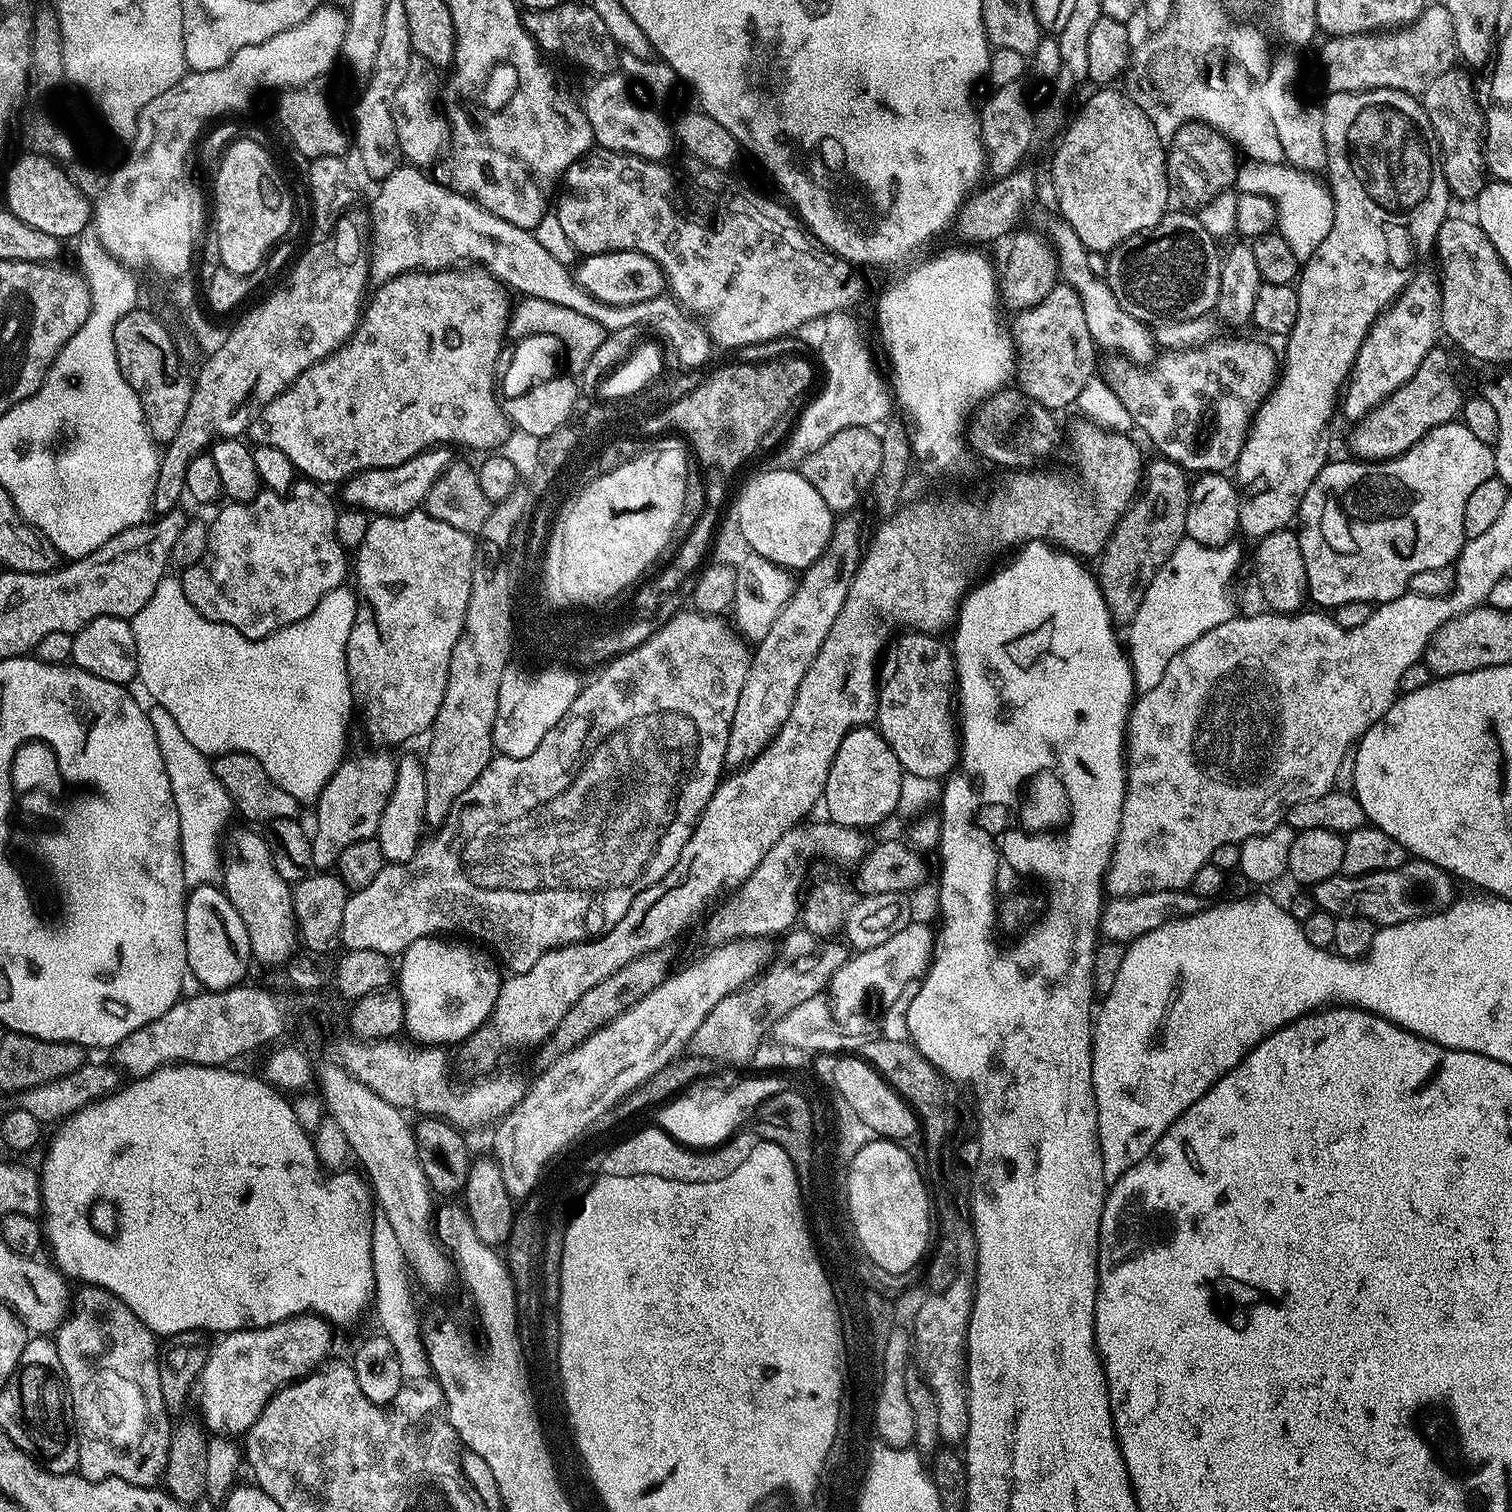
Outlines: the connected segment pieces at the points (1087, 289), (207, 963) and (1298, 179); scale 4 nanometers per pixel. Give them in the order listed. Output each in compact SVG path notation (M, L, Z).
M1065 225L1061 229L1061 232L1054 236L1061 281L1078 292L1082 310L1085 311L1086 326L1089 327L1090 336L1094 339L1097 349L1118 352L1136 364L1151 365L1158 354L1153 331L1122 308L1105 279L1091 273L1090 266L1086 263L1089 252L1082 246L1081 239L1074 233L1073 228Z
M215 883L195 885L187 893L184 905L184 929L186 930L186 958L188 959L188 972L201 985L201 989L209 992L225 992L227 988L237 987L240 980L248 972L248 963L253 963L254 957L250 946L250 936L246 926L238 916L238 911L231 905L230 898L223 887Z
M1245 159L1237 167L1235 187L1241 193L1262 194L1276 204L1276 223L1278 231L1290 242L1290 250L1294 250L1294 258L1307 262L1310 254L1318 250L1318 245L1330 234L1330 226L1334 226L1334 204L1329 189L1318 184L1313 175L1301 172L1299 168L1270 162L1258 162Z

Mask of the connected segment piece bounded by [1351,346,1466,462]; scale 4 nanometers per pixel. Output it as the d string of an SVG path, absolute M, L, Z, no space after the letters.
M1443 346L1434 347L1422 358L1422 366L1418 366L1410 382L1394 390L1371 415L1353 427L1356 429L1352 432L1351 455L1369 462L1401 456L1430 430L1453 423L1461 415L1465 399L1466 391L1456 377L1456 364L1451 354Z

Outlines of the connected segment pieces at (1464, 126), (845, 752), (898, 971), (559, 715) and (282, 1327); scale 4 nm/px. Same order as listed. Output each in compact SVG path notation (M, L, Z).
M1449 70L1438 74L1422 97L1424 112L1430 118L1430 126L1440 147L1440 165L1446 178L1446 186L1453 197L1475 201L1486 183L1484 162L1484 113L1478 99L1477 89L1464 72Z
M875 727L852 728L850 734L842 738L842 746L838 746L826 778L822 808L828 811L827 819L844 828L861 830L882 823L891 812L897 811L904 776L894 750L890 750Z
M912 921L882 945L851 955L832 976L828 987L833 1013L837 1017L858 1013L870 994L878 994L885 1005L893 1004L908 982L920 980L928 970L935 948L934 932L929 928L927 923Z
M516 664L508 665L498 690L498 712L492 731L493 747L501 755L524 758L538 748L546 734L565 716L580 692L582 684L574 673L570 668L562 672L549 672L546 667L534 671Z
M305 1314L302 1316L296 1316L293 1320L283 1320L278 1322L274 1326L266 1326L265 1328L243 1328L240 1332L230 1332L219 1337L220 1340L211 1345L208 1350L208 1357L206 1358L206 1366L200 1372L200 1378L198 1381L198 1396L200 1392L200 1416L204 1419L203 1427L210 1431L214 1432L212 1434L219 1434L221 1437L228 1438L232 1436L239 1437L241 1434L246 1433L249 1427L253 1422L259 1418L260 1412L263 1410L264 1405L270 1399L270 1397L275 1394L275 1392L284 1385L289 1384L290 1382L296 1380L299 1377L304 1377L313 1369L319 1367L328 1356L328 1347L332 1344L332 1332L333 1329L329 1326L327 1321L320 1319L319 1317L313 1316L311 1314Z

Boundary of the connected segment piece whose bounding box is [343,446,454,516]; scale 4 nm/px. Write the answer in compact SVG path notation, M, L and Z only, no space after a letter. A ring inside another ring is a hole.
M448 446L427 448L425 452L419 452L414 458L393 468L379 468L351 476L343 485L343 503L381 516L405 516L408 512L415 512L427 501L430 486L434 486L437 478L454 463L452 452L453 449Z

